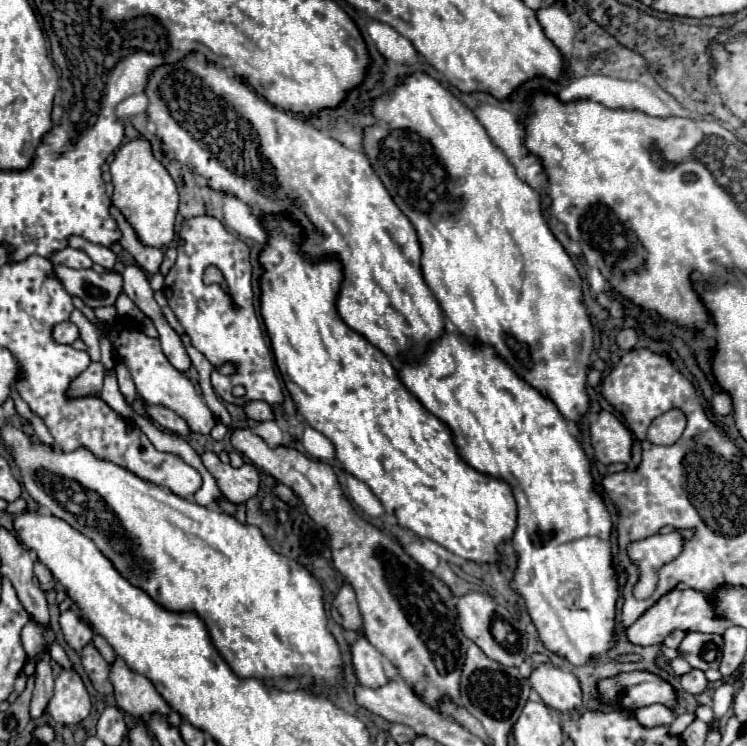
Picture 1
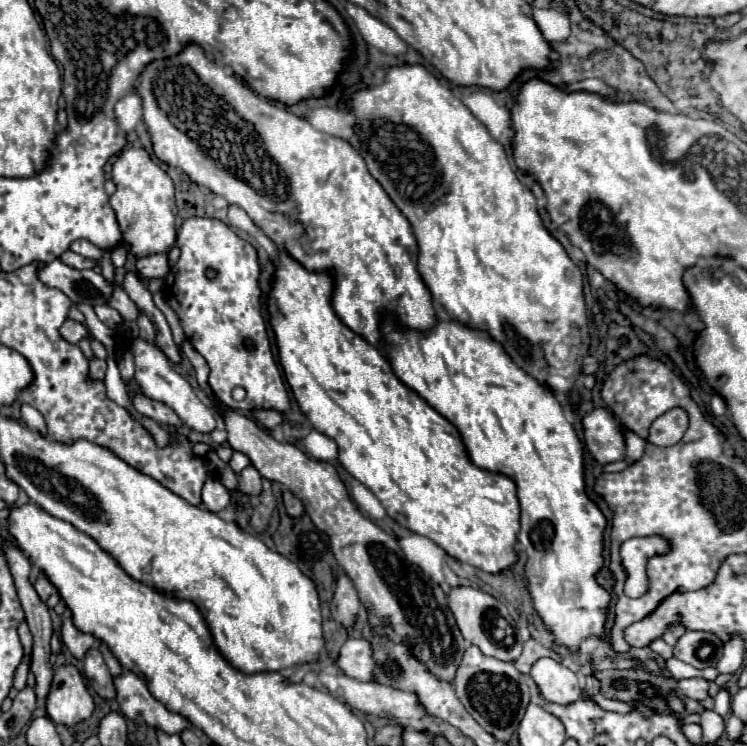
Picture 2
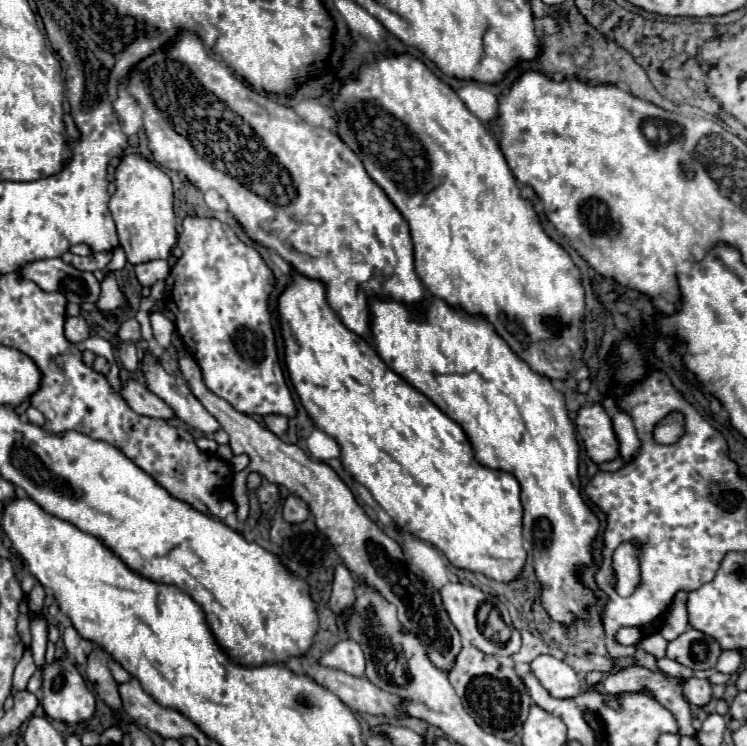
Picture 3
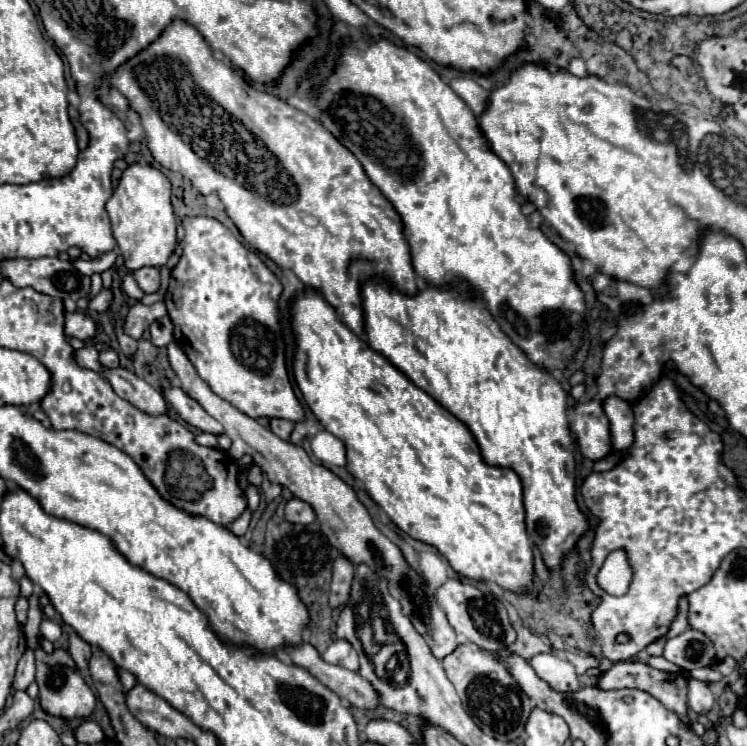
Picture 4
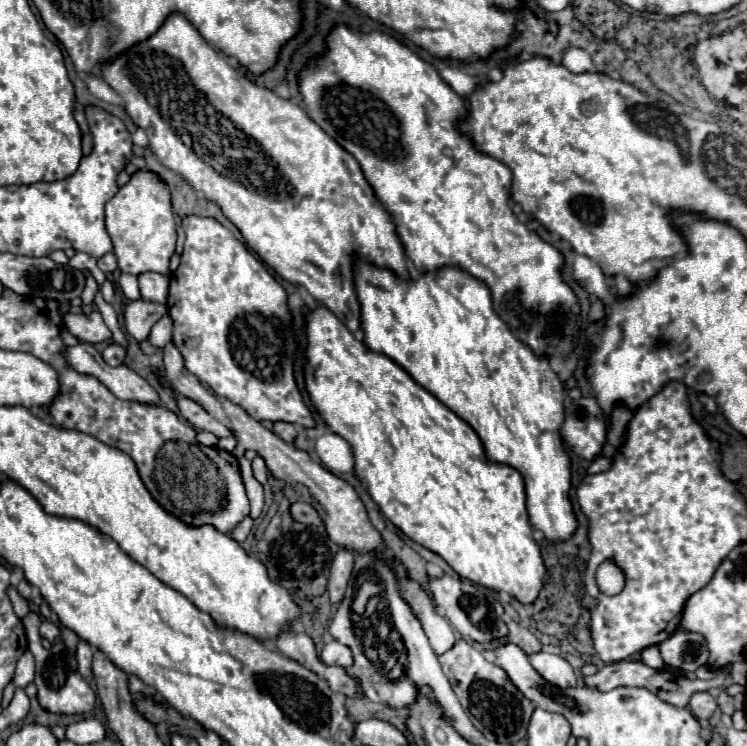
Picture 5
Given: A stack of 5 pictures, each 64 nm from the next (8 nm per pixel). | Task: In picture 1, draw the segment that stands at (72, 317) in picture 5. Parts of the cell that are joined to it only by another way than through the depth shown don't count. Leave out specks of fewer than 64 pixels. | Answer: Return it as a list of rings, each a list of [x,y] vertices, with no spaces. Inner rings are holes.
[[[70,320],[56,324],[56,328],[54,328],[54,340],[56,340],[56,342],[60,342],[60,344],[72,344],[72,342],[78,340],[78,338],[80,338],[78,326],[72,324]]]

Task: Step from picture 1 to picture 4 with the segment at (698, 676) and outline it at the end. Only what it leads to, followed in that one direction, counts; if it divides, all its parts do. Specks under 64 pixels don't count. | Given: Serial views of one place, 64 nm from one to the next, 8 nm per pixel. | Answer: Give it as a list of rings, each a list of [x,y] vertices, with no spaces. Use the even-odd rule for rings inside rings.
[[[690,678],[690,690],[688,690],[688,706],[696,714],[706,714],[714,706],[714,696],[706,682]]]

